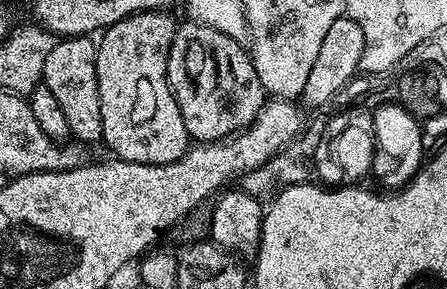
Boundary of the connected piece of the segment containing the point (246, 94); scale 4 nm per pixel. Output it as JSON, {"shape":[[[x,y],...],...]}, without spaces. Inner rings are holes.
{"shape":[[[184,22],[177,27],[168,51],[168,85],[178,102],[182,122],[186,122],[189,137],[196,142],[225,140],[248,127],[264,105],[266,93],[252,65],[245,45],[210,26]]]}

